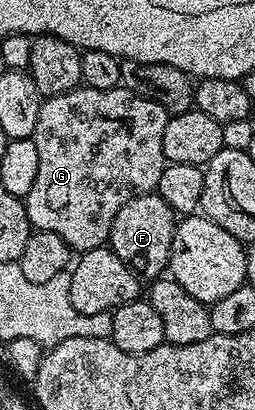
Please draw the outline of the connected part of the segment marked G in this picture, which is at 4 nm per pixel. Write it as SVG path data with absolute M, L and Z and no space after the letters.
M81 86L66 94L47 97L40 105L38 126L34 126L34 134L30 137L34 146L38 146L38 178L34 178L34 186L30 189L30 194L23 197L24 209L33 229L38 232L58 234L58 238L62 238L62 242L66 242L76 254L105 247L108 244L108 235L114 226L114 218L118 214L118 210L122 210L122 206L126 206L126 202L130 202L136 196L155 193L158 178L162 178L162 170L166 163L162 150L162 134L166 130L169 115L166 109L158 106L158 102L150 102L150 98L142 98L138 93L126 90L122 86L110 90L94 90L87 86Z

